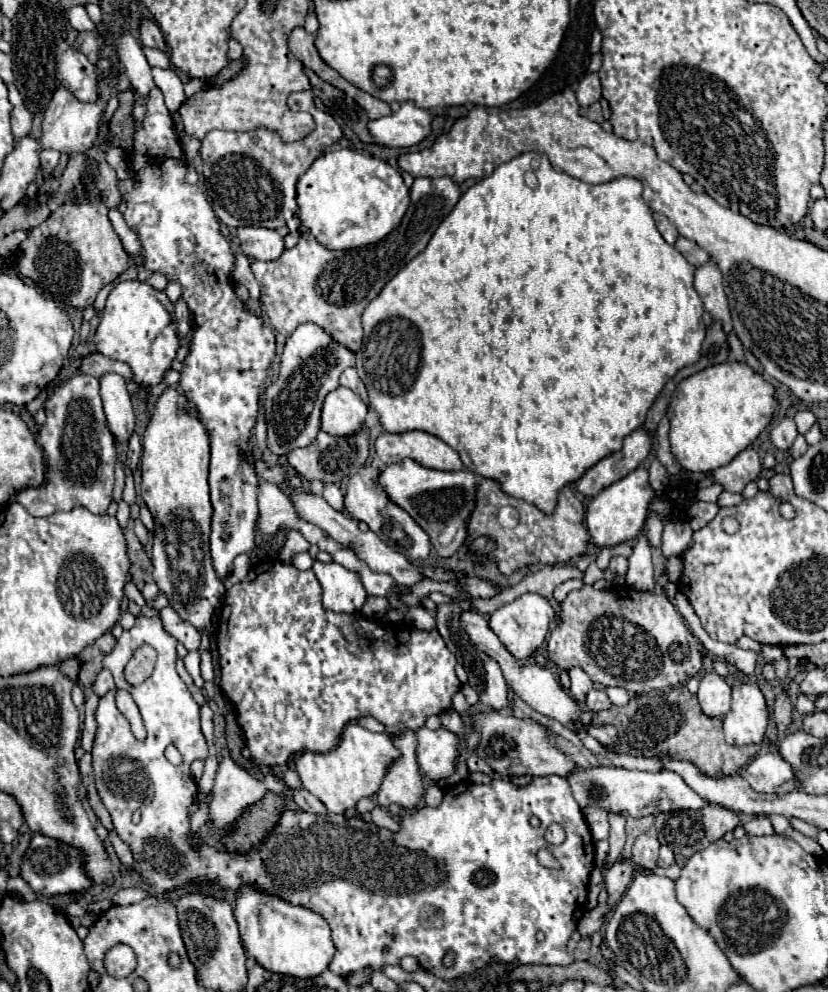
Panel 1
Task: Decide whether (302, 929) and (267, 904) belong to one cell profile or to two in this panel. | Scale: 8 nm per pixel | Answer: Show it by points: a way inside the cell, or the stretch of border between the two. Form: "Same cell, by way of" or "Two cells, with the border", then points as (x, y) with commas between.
Same cell, by way of (274, 920)

